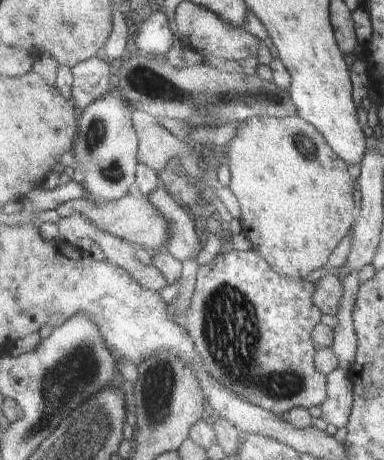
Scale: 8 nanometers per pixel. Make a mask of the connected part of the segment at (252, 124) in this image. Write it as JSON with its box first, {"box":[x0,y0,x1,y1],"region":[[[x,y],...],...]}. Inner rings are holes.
{"box":[225,116,357,279],"region":[[[260,116],[238,122],[237,134],[234,140],[225,147],[227,164],[231,173],[230,185],[228,186],[234,193],[240,205],[242,213],[242,233],[254,245],[253,249],[260,252],[264,259],[268,260],[277,272],[287,275],[294,279],[303,279],[306,275],[310,275],[316,269],[327,267],[332,254],[335,253],[340,242],[343,241],[352,231],[355,220],[357,218],[356,201],[354,201],[354,189],[356,189],[355,180],[348,173],[348,162],[345,162],[334,149],[328,140],[302,116],[286,116],[279,118],[276,116]]]}

